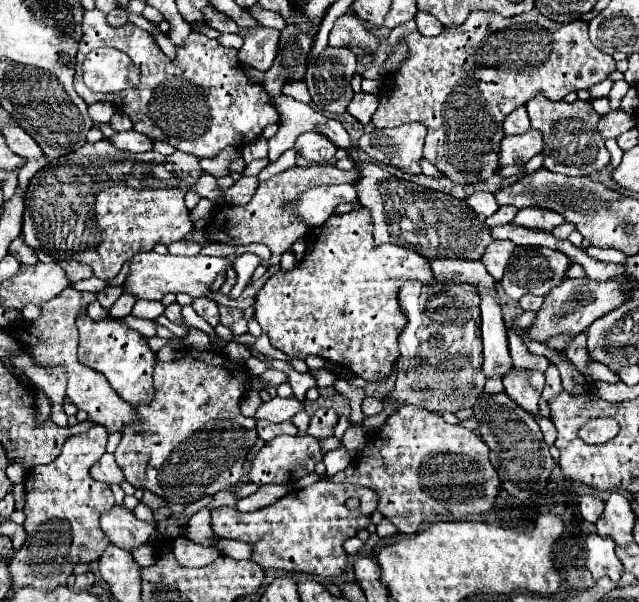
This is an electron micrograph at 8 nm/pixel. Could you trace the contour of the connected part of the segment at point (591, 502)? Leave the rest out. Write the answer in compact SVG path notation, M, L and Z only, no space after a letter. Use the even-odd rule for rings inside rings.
M594 495L580 497L580 513L586 521L594 523L602 515L602 509L604 509L604 503L598 497L594 497Z

